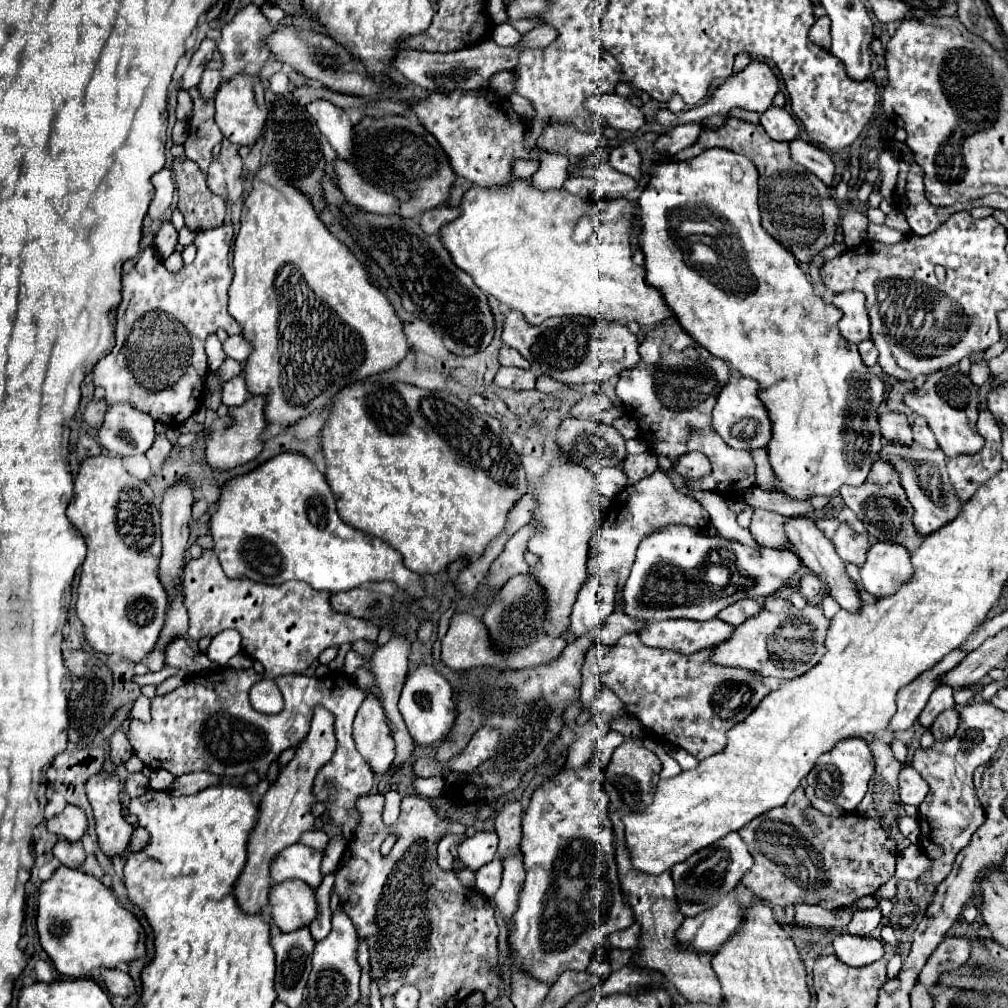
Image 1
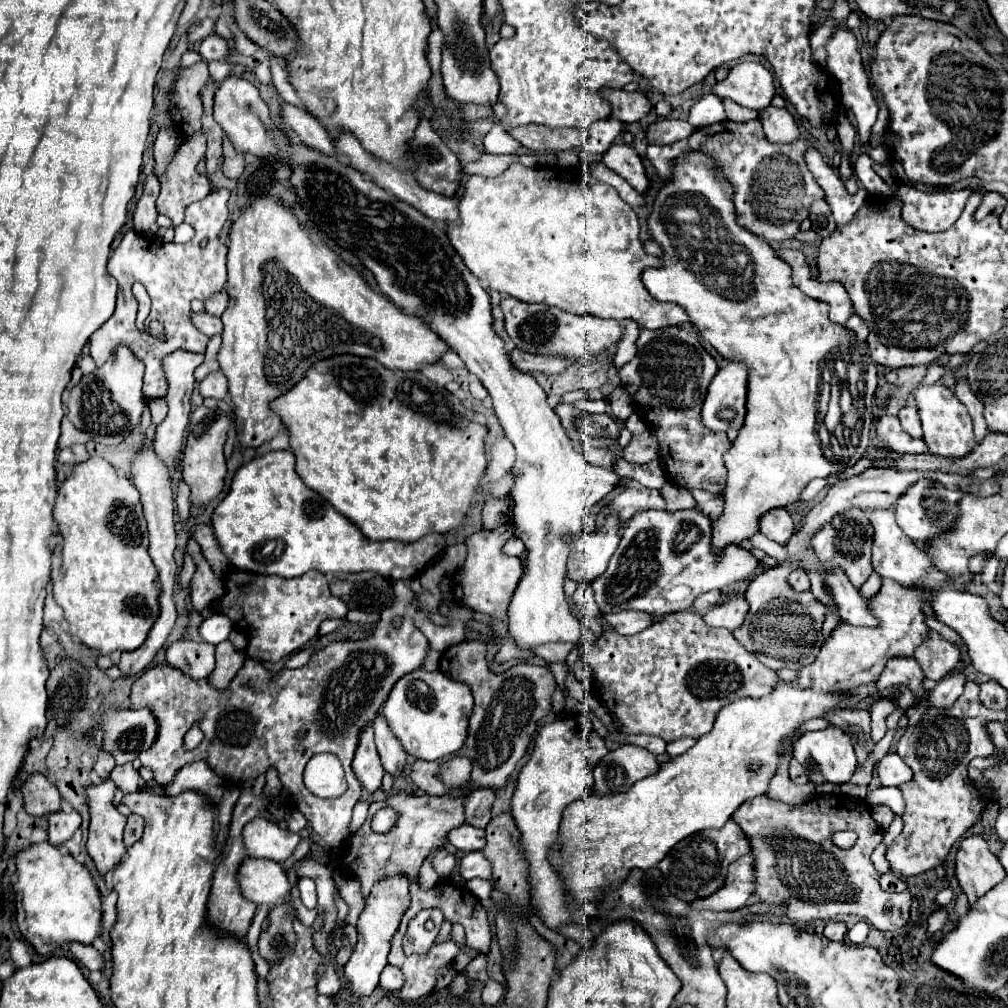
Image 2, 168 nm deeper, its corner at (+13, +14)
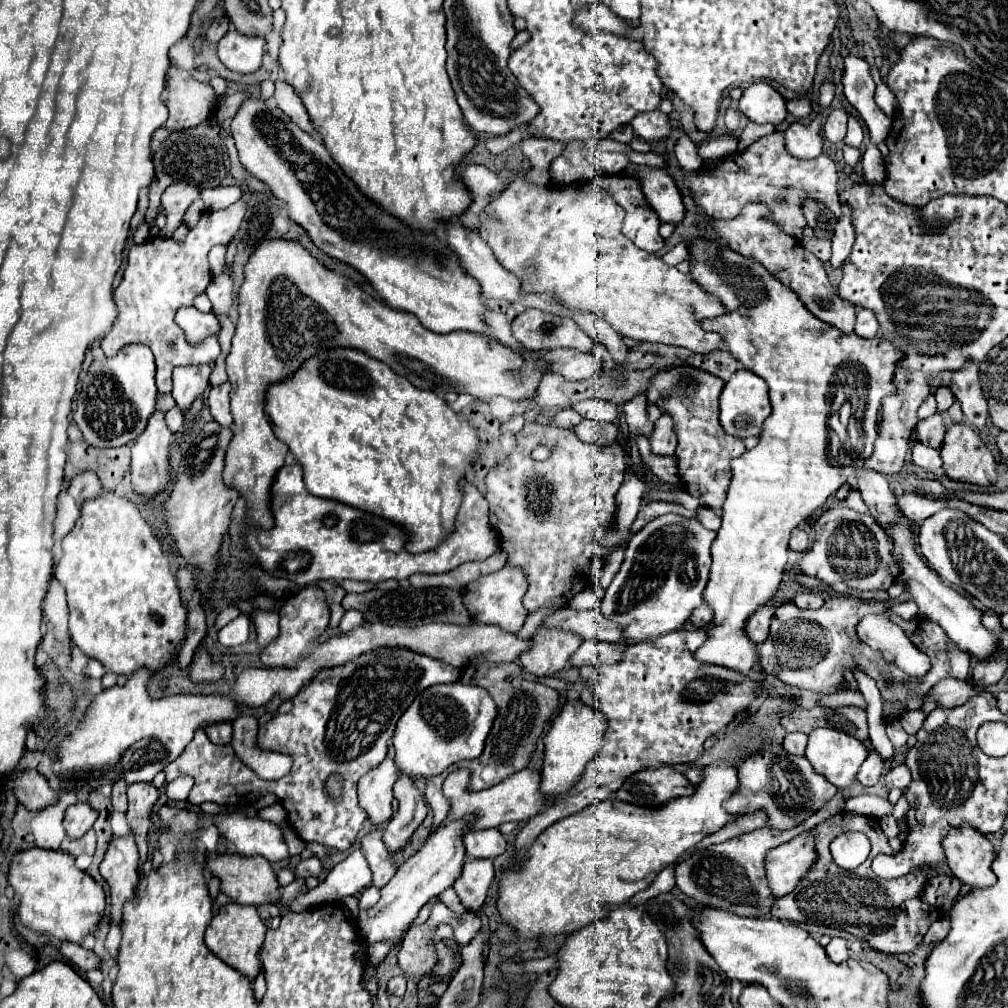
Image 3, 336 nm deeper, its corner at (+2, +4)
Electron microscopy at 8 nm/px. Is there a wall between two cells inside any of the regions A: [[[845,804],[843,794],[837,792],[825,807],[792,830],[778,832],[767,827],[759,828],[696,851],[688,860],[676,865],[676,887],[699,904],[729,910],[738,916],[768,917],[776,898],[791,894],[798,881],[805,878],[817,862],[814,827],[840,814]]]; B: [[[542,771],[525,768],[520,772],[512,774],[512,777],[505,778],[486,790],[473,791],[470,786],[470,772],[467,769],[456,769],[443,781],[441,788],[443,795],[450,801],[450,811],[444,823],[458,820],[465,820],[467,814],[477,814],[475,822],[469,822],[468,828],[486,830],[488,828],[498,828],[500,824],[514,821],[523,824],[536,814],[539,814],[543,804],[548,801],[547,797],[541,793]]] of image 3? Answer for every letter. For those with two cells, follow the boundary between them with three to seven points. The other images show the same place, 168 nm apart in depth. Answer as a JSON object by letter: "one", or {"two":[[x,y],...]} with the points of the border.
{"A":{"two":[[812,830],[799,833],[765,855],[765,876],[771,894],[776,897]]},"B":"one"}

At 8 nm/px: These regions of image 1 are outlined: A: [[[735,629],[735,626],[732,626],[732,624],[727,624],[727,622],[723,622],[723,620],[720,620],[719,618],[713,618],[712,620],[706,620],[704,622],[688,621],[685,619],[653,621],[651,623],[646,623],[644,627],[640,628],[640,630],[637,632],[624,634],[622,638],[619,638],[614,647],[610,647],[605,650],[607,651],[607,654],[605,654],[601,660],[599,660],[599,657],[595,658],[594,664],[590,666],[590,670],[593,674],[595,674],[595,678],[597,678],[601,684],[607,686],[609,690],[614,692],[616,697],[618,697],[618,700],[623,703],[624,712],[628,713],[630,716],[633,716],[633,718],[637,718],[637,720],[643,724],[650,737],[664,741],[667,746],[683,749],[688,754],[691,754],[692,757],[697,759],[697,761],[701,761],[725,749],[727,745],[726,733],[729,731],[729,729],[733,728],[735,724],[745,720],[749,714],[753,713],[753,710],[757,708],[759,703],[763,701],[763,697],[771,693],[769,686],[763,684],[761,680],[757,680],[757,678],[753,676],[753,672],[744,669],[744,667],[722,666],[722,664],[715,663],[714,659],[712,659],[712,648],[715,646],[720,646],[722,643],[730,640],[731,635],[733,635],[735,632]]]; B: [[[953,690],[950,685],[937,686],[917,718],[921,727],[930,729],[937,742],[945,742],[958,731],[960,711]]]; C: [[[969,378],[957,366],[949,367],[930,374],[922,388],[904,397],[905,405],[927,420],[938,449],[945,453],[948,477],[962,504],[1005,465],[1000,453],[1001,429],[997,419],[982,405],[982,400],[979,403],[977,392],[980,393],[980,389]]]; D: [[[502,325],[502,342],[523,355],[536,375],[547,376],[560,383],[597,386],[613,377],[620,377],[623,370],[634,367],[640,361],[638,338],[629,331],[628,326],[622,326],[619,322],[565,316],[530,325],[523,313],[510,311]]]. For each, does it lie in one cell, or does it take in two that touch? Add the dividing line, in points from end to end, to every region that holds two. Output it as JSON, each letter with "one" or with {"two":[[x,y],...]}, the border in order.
{"A":{"two":[[636,632],[645,645],[653,647],[665,647],[682,653],[711,649]]},"B":{"two":[[956,706],[945,709],[932,722],[929,726],[930,728]]},"C":{"two":[[981,404],[976,429],[984,442],[982,448],[977,453],[961,454],[947,460]]},"D":"one"}

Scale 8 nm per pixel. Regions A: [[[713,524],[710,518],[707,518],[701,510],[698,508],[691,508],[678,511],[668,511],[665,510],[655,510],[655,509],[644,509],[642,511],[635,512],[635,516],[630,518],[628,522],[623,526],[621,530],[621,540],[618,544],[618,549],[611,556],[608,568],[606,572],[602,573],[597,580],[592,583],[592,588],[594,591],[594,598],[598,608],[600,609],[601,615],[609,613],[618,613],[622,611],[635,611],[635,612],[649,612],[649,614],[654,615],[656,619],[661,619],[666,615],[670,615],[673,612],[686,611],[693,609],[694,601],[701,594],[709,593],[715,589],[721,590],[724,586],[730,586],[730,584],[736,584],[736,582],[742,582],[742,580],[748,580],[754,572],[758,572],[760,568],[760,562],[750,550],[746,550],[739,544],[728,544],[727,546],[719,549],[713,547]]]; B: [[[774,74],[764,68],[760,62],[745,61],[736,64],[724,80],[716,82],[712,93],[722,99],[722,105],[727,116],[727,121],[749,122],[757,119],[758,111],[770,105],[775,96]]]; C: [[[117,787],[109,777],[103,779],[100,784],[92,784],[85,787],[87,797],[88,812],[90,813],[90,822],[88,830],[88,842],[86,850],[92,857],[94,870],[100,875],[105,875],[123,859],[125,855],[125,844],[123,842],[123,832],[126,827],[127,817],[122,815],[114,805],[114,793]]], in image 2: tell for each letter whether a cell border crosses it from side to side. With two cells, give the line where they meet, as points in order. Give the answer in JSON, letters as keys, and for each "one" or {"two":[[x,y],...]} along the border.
{"A":"one","B":{"two":[[722,99],[729,98],[740,105],[757,111]]},"C":"one"}

